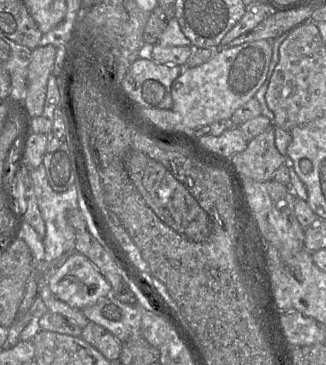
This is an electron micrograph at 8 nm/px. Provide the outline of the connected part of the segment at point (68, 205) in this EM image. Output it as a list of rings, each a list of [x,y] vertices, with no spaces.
[[[43,164],[33,170],[29,170],[29,175],[32,180],[41,216],[45,222],[46,232],[43,238],[45,249],[44,261],[47,263],[57,261],[57,259],[62,259],[62,255],[67,252],[77,252],[75,251],[76,230],[67,221],[67,212],[72,209],[78,209],[76,180],[66,191],[55,192],[49,185]]]

